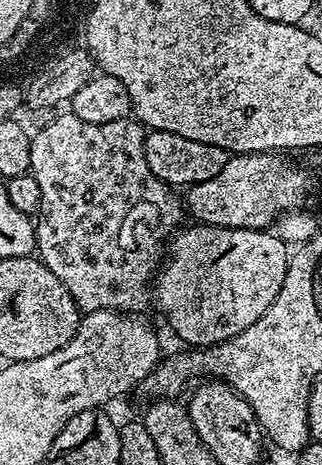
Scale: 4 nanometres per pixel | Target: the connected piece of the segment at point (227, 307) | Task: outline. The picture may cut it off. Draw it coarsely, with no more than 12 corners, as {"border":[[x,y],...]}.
{"border":[[182,227],[155,276],[181,340],[221,344],[291,255],[259,228]]}

